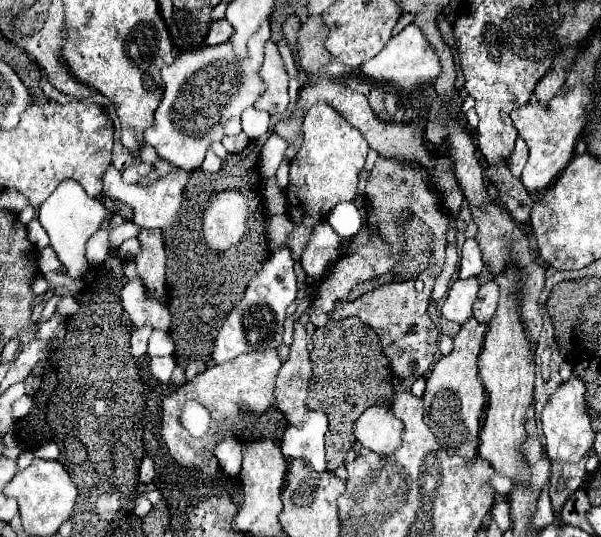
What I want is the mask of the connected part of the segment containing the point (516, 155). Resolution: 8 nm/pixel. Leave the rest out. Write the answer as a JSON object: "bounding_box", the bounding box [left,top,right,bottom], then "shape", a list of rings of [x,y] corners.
{"bounding_box":[507,137,529,179],"shape":[[[517,137],[515,149],[511,151],[511,155],[509,155],[509,159],[507,159],[507,165],[509,165],[511,173],[513,173],[513,177],[517,177],[517,179],[521,177],[521,171],[523,171],[525,163],[527,163],[527,155],[529,155],[529,151],[527,151],[525,141],[523,141],[521,137]]]}

